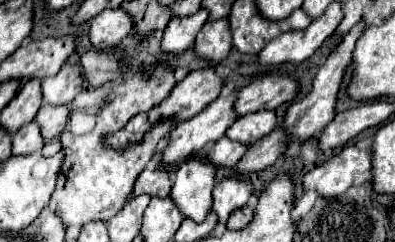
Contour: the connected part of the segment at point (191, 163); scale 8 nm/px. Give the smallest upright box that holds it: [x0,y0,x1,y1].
[171,159,215,223]

